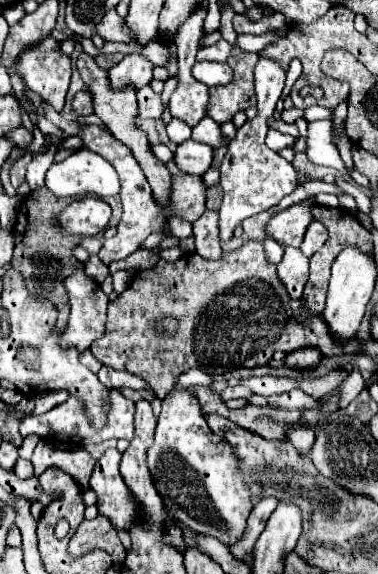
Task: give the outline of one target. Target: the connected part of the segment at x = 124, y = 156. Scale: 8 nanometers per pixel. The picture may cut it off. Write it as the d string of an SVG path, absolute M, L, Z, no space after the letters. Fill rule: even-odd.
M84 126L82 132L80 132L80 138L84 140L84 148L88 148L88 150L100 154L100 156L104 156L116 168L116 172L120 176L120 184L122 184L120 196L122 196L124 214L122 214L122 220L118 224L118 234L114 238L110 238L110 240L104 240L104 246L98 252L100 260L108 266L110 262L122 260L122 258L130 256L132 252L136 252L142 246L142 242L152 232L166 230L166 222L164 222L164 216L160 214L160 208L156 206L156 200L152 196L152 190L148 186L148 180L144 178L144 174L140 170L140 164L136 162L136 158L132 156L132 152L122 142L118 142L112 134L100 130L98 126Z

